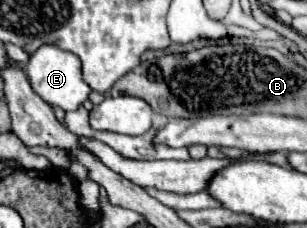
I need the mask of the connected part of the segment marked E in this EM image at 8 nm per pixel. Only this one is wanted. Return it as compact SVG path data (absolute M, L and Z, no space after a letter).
M42 45L28 61L26 73L30 79L30 85L36 95L40 95L48 105L60 107L66 113L76 111L90 95L90 87L82 81L82 69L80 69L80 59L74 53L62 51L56 45Z

